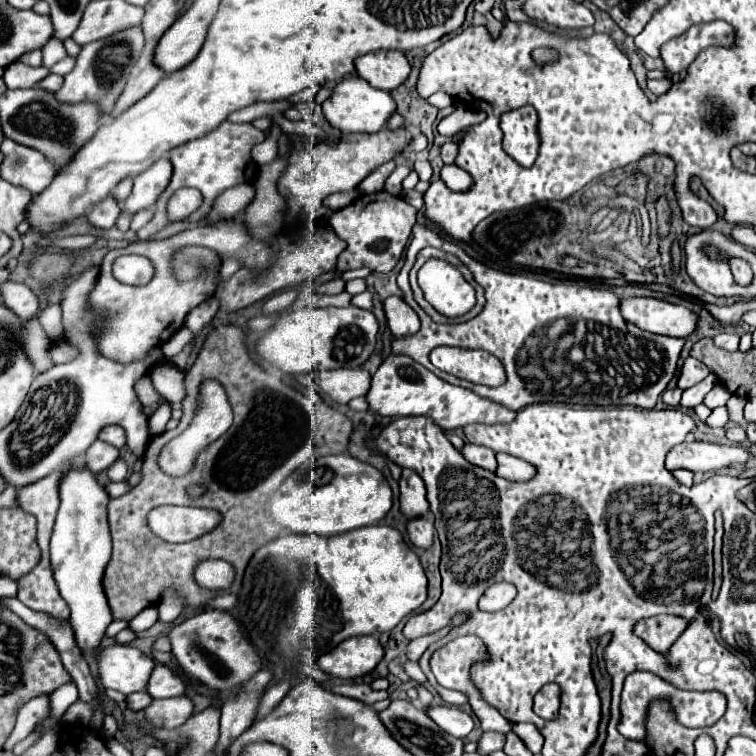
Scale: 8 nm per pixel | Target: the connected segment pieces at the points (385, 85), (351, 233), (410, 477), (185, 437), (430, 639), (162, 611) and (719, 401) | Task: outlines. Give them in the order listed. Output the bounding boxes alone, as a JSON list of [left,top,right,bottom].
[[355,49,411,91],[329,191,417,273],[399,469,429,521],[159,379,233,477],[407,629,445,661],[157,597,183,623],[703,383,731,409]]

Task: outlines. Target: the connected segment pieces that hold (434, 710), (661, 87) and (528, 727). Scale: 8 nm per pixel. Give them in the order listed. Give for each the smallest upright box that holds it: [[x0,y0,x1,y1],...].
[[427,707,473,739],[647,79,672,96],[513,723,543,753]]

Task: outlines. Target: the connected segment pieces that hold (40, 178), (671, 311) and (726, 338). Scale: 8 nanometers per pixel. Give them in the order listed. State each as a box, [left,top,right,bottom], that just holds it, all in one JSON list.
[[1,139,55,195],[621,299,697,337],[713,333,741,351]]

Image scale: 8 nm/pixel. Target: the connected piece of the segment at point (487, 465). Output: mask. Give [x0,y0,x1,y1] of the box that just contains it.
[461,443,497,471]

